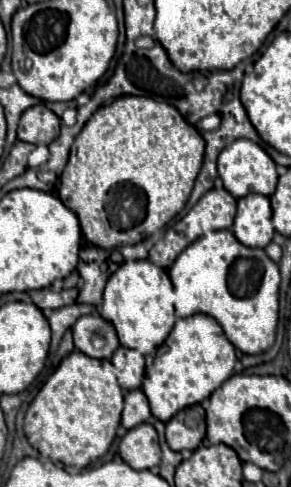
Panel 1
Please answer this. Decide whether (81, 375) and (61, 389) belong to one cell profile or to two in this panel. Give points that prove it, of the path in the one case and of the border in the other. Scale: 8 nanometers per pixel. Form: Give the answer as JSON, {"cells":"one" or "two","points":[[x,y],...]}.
{"cells":"one","points":[[70,379]]}

